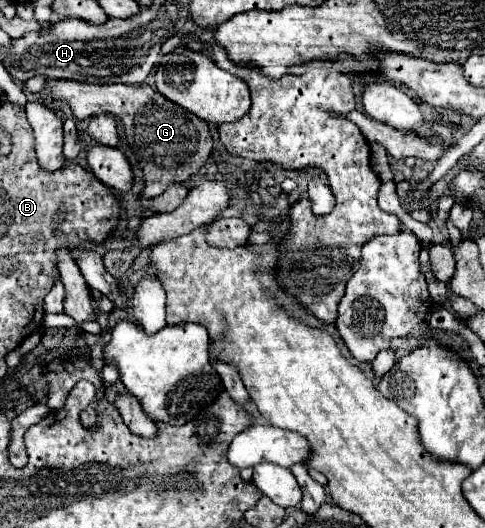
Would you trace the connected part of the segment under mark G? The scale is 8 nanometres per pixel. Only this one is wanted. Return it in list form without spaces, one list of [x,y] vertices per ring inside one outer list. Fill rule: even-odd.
[[[52,79],[52,97],[68,103],[76,119],[100,113],[114,115],[116,119],[126,117],[126,125],[123,122],[125,139],[144,173],[144,187],[140,193],[142,199],[160,195],[168,183],[184,183],[212,153],[212,135],[208,125],[194,113],[168,101],[150,85],[94,85],[70,79]]]

